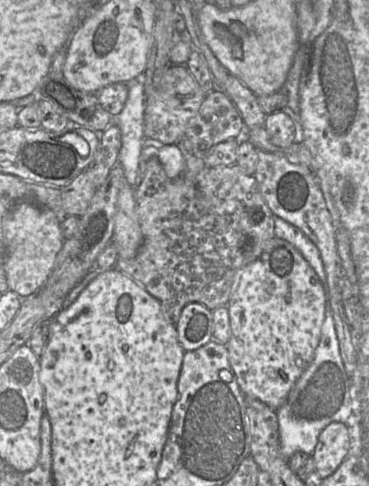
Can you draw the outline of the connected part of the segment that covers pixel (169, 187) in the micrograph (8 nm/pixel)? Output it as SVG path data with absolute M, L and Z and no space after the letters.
M151 157L146 163L144 177L138 187L134 189L135 212L138 217L141 231L143 234L143 244L139 248L137 255L132 259L118 257L115 268L128 275L139 283L148 293L155 297L161 304L163 315L166 320L176 325L183 307L192 302L203 304L209 310L220 306L226 306L231 293L234 289L238 274L247 264L256 260L267 243L275 237L274 234L274 215L263 200L258 188L258 184L253 174L246 173L240 166L226 165L217 167L205 167L196 177L195 181L188 181L181 175L174 179L169 179L157 157Z

